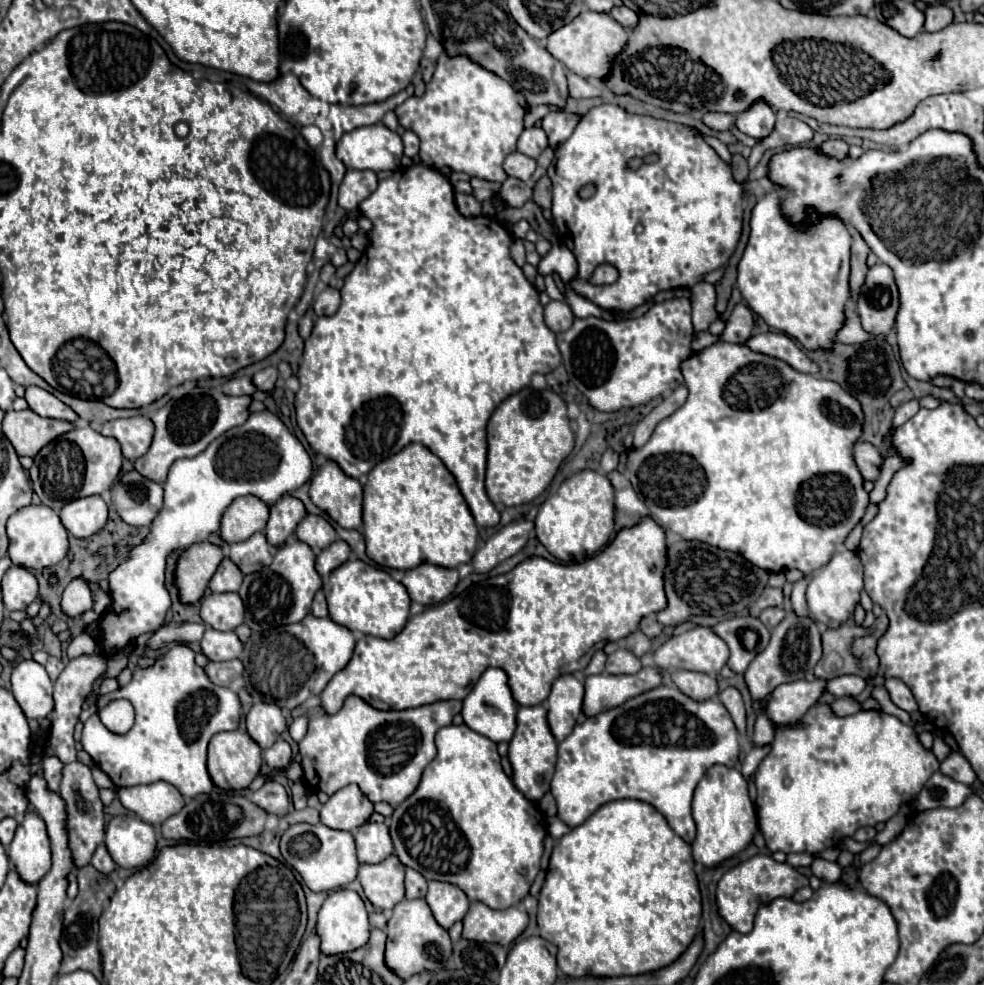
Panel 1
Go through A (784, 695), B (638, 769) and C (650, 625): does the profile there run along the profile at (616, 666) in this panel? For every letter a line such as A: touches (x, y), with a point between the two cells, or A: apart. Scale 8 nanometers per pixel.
A: apart
B: apart
C: apart

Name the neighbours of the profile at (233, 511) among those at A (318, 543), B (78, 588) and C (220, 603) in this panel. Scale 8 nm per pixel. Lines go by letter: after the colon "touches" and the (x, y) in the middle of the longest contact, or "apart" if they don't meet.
A: apart
B: apart
C: apart

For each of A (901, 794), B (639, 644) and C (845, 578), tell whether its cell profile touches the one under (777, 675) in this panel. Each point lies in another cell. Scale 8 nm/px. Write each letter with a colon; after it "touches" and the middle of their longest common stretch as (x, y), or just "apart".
A: touches (773, 734)
B: apart
C: touches (814, 620)

